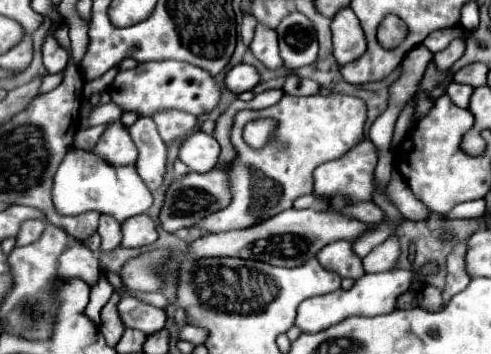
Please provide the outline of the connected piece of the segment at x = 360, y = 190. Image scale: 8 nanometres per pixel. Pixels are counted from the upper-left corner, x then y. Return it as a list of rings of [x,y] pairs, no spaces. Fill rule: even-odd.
[[[362,139],[358,145],[354,145],[346,155],[340,159],[322,163],[314,171],[314,193],[318,197],[330,197],[334,207],[344,207],[354,201],[372,201],[372,189],[374,189],[374,167],[378,163],[378,149],[370,139]]]

